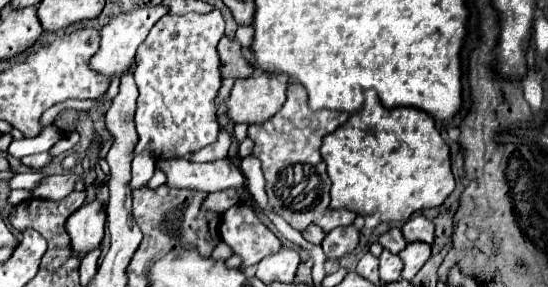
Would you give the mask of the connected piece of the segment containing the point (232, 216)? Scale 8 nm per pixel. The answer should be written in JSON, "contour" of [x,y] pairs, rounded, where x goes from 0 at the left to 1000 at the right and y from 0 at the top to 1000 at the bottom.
{"contour":[[[432,707],[403,749],[403,833],[443,902],[443,937],[509,882],[509,826],[462,742],[451,707]]]}

